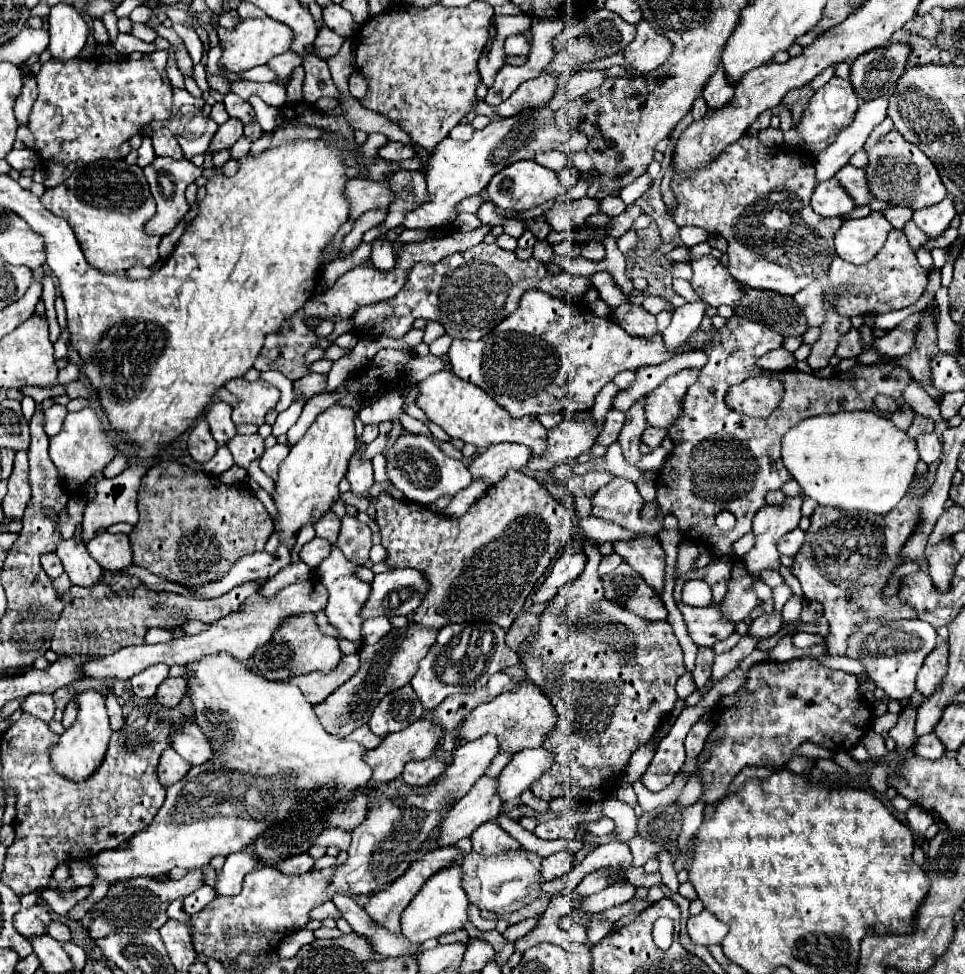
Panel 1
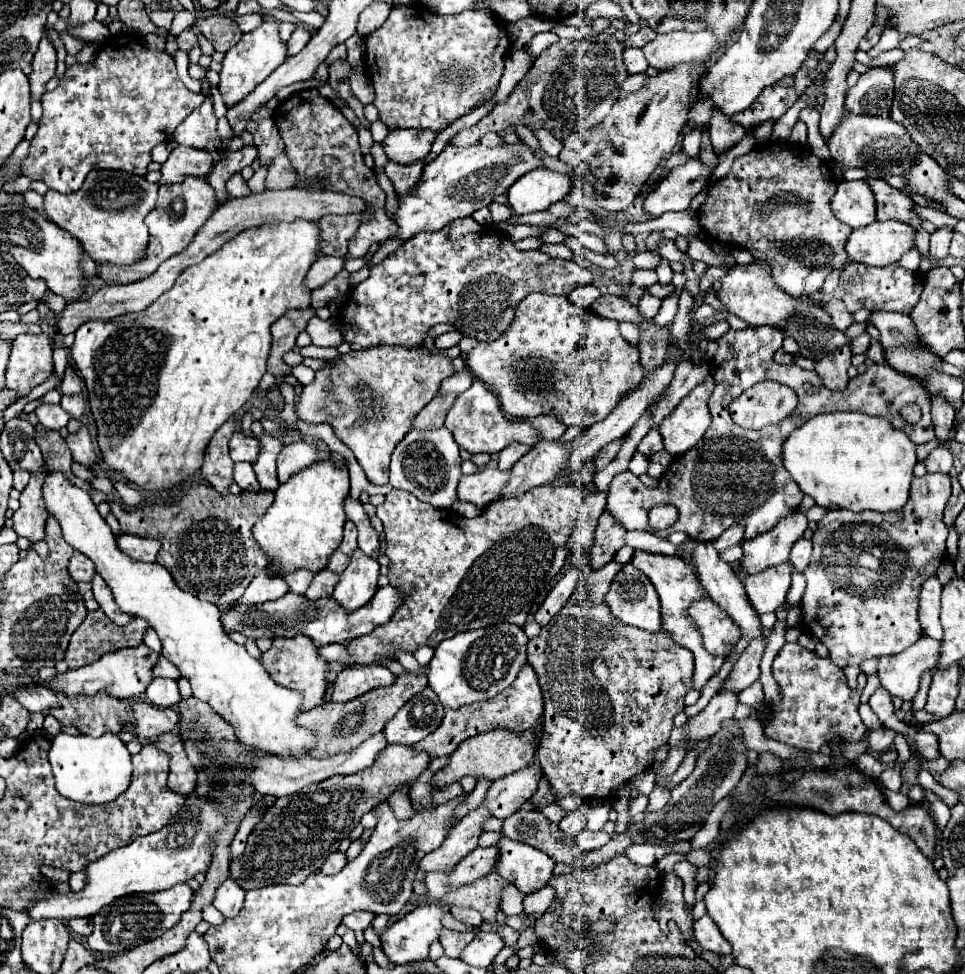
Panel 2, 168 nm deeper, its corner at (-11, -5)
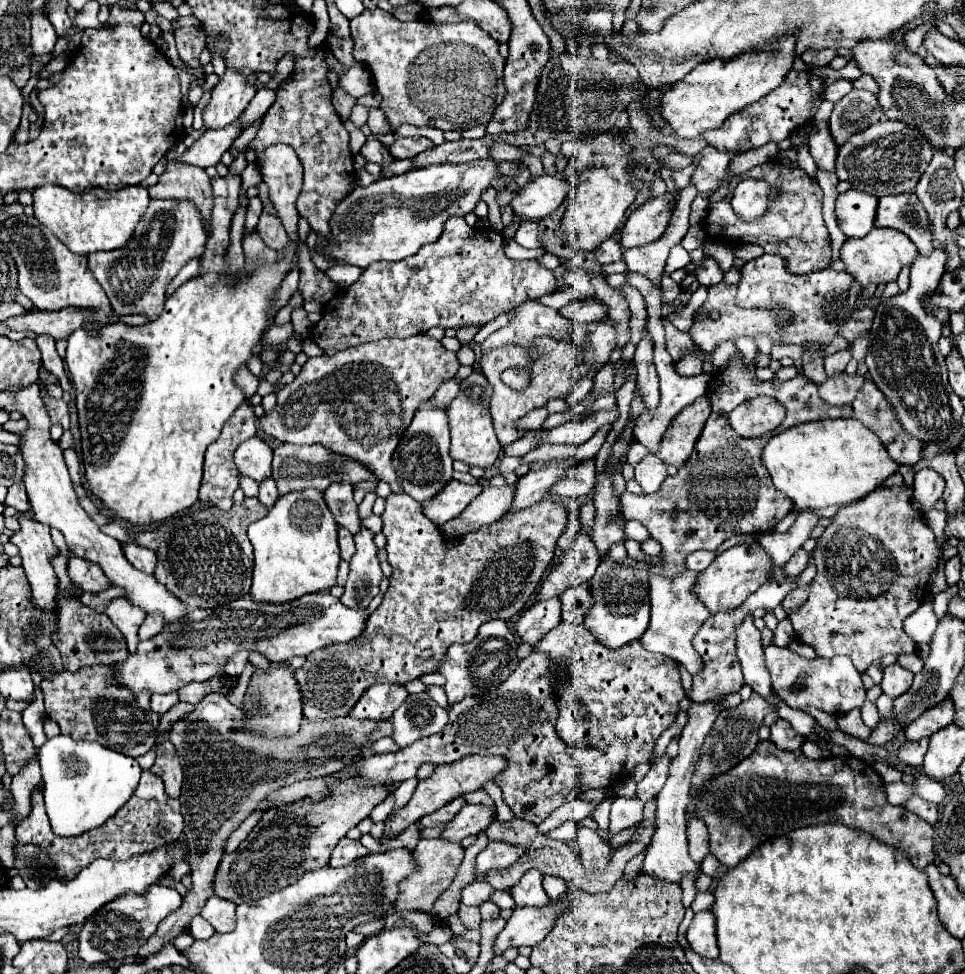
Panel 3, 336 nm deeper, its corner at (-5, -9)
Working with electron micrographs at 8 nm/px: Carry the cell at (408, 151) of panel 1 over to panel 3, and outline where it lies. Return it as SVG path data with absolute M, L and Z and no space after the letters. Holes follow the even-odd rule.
M397 136L397 140L389 146L389 152L395 160L403 160L403 158L415 158L419 152L423 152L431 146L433 146L433 142L423 136L413 136L413 138Z

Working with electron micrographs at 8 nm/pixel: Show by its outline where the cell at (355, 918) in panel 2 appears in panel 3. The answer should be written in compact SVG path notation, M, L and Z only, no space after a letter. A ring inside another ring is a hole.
M375 920L375 922L365 922L365 924L359 924L359 926L355 926L355 932L363 934L365 938L369 938L369 936L377 934L379 930L383 930L383 920Z

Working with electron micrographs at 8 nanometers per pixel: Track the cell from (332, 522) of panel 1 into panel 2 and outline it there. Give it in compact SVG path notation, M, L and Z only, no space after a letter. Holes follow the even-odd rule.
M349 520L345 522L345 538L343 538L339 550L341 550L343 554L347 554L347 556L351 556L351 554L357 550L357 528L355 528L353 522L349 522Z

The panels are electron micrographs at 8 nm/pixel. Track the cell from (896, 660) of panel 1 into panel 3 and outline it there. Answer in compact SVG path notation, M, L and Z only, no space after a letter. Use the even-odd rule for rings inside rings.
M899 662L883 668L883 680L881 680L881 690L889 696L889 698L899 698L903 692L907 692L911 688L913 682L913 672L903 668Z

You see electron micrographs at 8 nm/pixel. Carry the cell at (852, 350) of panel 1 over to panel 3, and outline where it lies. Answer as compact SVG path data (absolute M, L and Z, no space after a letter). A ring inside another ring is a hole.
M843 350L843 352L835 352L835 354L827 356L827 358L825 358L825 372L827 372L829 376L843 372L851 358L853 358L851 350Z

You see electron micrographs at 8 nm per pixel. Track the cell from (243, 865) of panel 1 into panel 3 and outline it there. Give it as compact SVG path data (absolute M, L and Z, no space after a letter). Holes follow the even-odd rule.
M211 896L201 910L201 916L217 930L217 932L231 932L235 928L235 904L227 902L225 898Z

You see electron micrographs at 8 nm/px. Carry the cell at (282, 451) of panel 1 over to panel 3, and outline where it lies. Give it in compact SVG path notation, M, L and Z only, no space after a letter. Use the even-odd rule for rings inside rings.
M281 444L273 450L273 480L279 488L279 494L287 494L293 490L305 490L305 488L317 488L317 490L325 490L331 482L337 480L345 480L351 486L355 486L361 480L375 480L375 476L361 466L359 462L345 458L341 454L333 454L331 450L327 450L321 444L311 444L311 446L299 446L299 444Z

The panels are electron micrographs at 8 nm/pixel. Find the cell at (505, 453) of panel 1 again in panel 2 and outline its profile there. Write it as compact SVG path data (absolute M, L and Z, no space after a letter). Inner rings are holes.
M485 466L483 470L463 476L457 486L457 498L463 502L471 502L481 510L487 508L493 500L499 498L501 488L509 478L509 470L501 472L497 466Z

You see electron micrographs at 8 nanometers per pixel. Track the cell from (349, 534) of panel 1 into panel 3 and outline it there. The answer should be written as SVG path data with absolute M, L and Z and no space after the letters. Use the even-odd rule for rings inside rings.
M335 482L325 490L325 502L333 512L339 526L347 528L351 534L361 530L361 518L357 512L357 504L353 500L353 486L347 482Z

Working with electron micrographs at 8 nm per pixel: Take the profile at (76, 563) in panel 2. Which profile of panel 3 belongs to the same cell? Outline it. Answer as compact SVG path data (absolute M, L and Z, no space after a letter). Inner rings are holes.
M77 556L69 558L67 574L69 574L71 582L77 588L81 588L83 592L99 592L99 590L111 586L109 580L105 578L103 570L97 564L83 560L83 558L77 558Z

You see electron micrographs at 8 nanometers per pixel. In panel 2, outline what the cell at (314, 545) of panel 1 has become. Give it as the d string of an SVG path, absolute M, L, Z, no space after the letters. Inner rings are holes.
M339 550L331 556L331 560L329 560L329 570L333 570L333 572L337 572L337 574L341 574L343 570L345 570L345 566L349 564L349 556L347 554L341 554Z

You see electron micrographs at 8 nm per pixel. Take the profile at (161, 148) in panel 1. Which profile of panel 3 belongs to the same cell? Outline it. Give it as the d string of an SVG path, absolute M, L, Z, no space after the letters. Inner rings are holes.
M169 160L167 170L159 176L159 182L147 190L151 198L191 200L201 210L207 228L207 218L211 214L211 184L203 168L179 160Z

